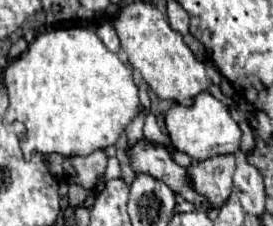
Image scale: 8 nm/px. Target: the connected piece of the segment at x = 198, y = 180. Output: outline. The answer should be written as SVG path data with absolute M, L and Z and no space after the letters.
M213 156L197 166L189 166L189 178L199 194L203 194L213 208L221 208L233 190L235 156Z

